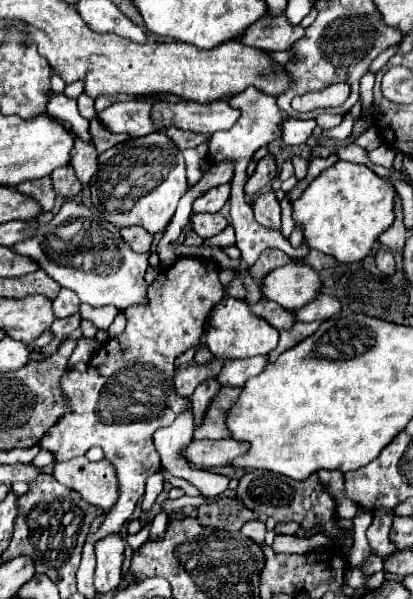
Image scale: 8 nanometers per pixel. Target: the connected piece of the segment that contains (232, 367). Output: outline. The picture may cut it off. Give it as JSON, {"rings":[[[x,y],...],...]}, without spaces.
{"rings":[[[254,356],[254,358],[244,358],[244,360],[238,360],[238,358],[224,360],[224,366],[218,374],[218,382],[222,386],[242,386],[246,384],[248,378],[262,372],[266,362],[268,362],[268,356]]]}

